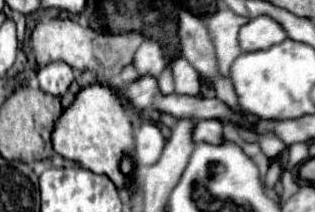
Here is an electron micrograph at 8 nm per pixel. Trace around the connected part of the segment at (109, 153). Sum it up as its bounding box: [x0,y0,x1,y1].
[53,82,133,192]

